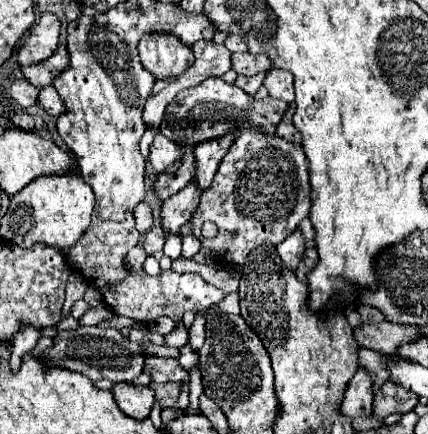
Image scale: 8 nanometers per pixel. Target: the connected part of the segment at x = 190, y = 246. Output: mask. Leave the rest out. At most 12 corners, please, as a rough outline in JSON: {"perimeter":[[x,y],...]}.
{"perimeter":[[182,236],[182,256],[192,260],[200,250],[194,236]]}

